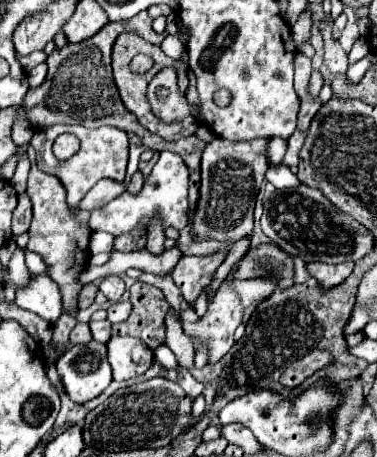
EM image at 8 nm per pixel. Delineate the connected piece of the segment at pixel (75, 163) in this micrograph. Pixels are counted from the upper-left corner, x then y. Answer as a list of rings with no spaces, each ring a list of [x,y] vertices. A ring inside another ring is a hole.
[[[54,125],[50,129],[44,131],[36,131],[30,145],[36,151],[36,165],[38,169],[42,169],[44,173],[56,175],[67,192],[67,204],[72,213],[78,211],[78,201],[82,201],[82,197],[94,187],[96,181],[110,177],[116,181],[122,181],[126,175],[126,163],[128,163],[128,133],[122,129],[114,129],[114,127],[98,127],[98,129],[86,129],[84,125]],[[62,133],[74,133],[80,139],[80,149],[78,153],[74,153],[70,159],[60,161],[54,157],[52,153],[52,143],[58,135]]]

